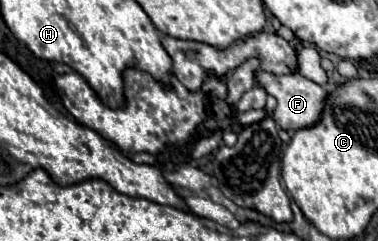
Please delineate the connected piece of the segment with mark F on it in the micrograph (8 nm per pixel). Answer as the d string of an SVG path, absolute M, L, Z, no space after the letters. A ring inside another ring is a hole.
M257 73L257 79L261 83L261 87L265 87L265 91L269 95L273 95L277 99L277 107L273 111L273 119L275 123L283 129L283 131L297 131L297 129L307 129L319 123L325 101L327 101L327 91L325 87L313 83L311 79L299 75L299 73L291 73L291 75L271 75L271 73Z

